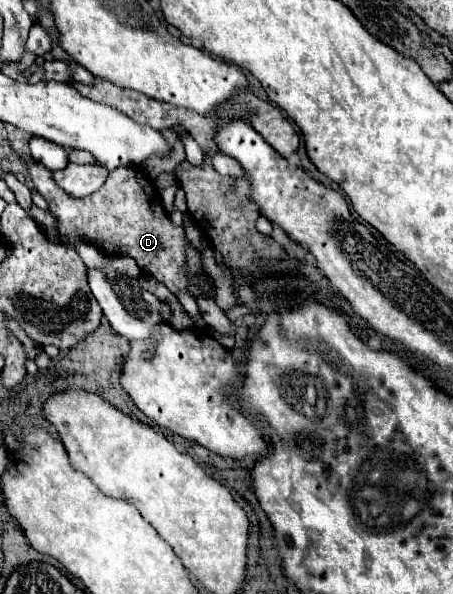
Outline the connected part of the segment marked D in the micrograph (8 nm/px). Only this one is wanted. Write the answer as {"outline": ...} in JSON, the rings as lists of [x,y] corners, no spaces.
{"outline":[[[17,153],[17,157],[21,159],[21,163],[25,165],[25,169],[29,171],[29,177],[35,185],[35,189],[47,199],[49,209],[59,217],[59,233],[61,235],[73,235],[73,237],[81,237],[83,241],[91,243],[97,251],[101,253],[109,253],[109,255],[129,255],[137,261],[137,265],[141,267],[141,271],[145,275],[155,277],[157,281],[161,281],[169,291],[177,293],[181,287],[187,287],[187,279],[183,275],[185,271],[185,243],[183,243],[183,231],[181,227],[173,227],[169,215],[163,211],[161,203],[159,203],[159,195],[155,191],[155,187],[151,183],[147,183],[143,177],[145,173],[141,173],[139,169],[131,167],[121,167],[121,169],[113,169],[105,181],[105,185],[95,191],[93,195],[87,195],[83,199],[79,197],[69,197],[69,193],[61,191],[61,187],[53,181],[53,173],[49,169],[45,169],[41,163],[33,161],[31,155],[27,153]]]}

